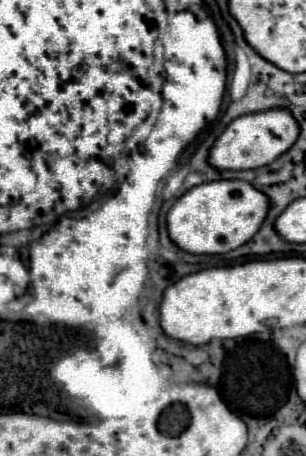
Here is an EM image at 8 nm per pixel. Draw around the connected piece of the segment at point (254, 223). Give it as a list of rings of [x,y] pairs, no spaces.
[[[220,179],[192,187],[168,213],[170,239],[188,253],[216,255],[238,249],[250,241],[264,223],[270,209],[270,197],[242,179]]]

